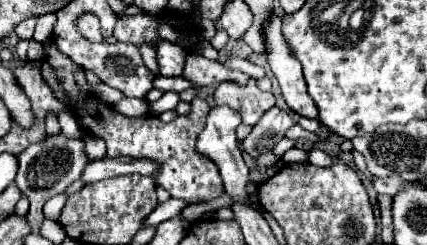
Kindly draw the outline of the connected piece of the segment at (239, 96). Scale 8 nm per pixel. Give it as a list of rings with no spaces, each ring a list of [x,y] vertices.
[[[250,78],[244,86],[236,82],[220,82],[214,92],[214,100],[218,106],[226,104],[236,110],[248,126],[258,124],[264,112],[274,106],[274,94],[262,92],[254,78]]]

